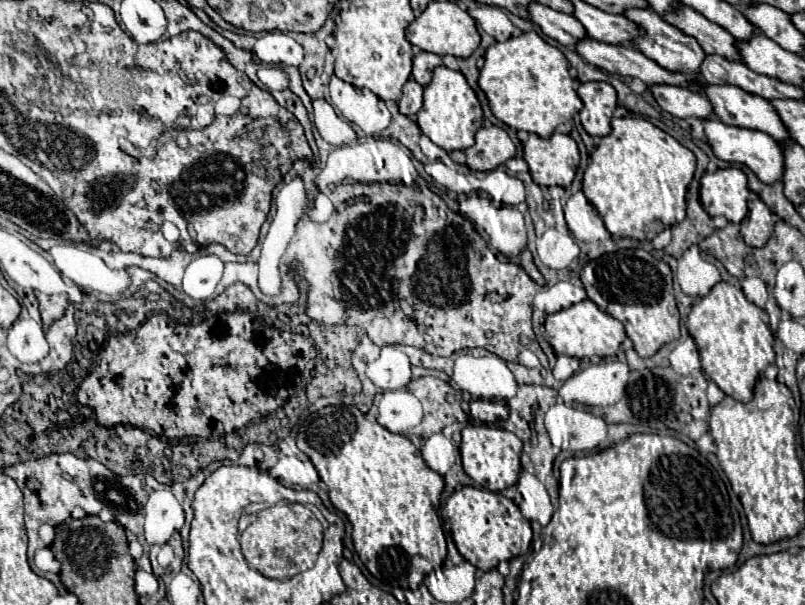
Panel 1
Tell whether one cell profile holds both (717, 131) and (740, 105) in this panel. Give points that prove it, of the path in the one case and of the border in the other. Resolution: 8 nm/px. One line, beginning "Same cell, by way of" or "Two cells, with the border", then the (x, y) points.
Two cells, with the border (713, 118), (719, 119), (721, 122), (731, 126), (740, 126), (741, 128), (765, 132), (765, 134), (768, 134), (777, 141)

